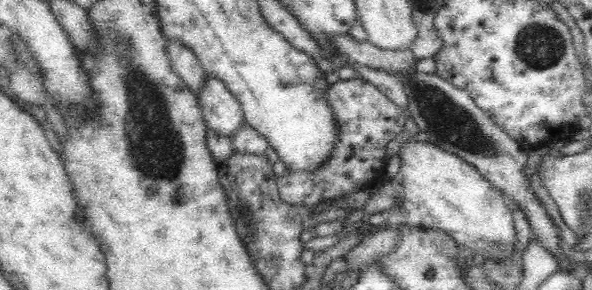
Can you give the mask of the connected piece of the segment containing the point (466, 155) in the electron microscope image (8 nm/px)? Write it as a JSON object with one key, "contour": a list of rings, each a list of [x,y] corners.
{"contour":[[[419,70],[400,72],[396,75],[404,84],[409,99],[410,117],[416,123],[418,130],[427,135],[427,140],[442,148],[442,150],[457,155],[462,160],[474,166],[488,180],[494,189],[500,190],[504,197],[514,202],[522,214],[526,214],[530,224],[530,240],[548,250],[559,263],[558,271],[574,274],[576,267],[572,257],[564,254],[560,246],[560,228],[546,212],[538,196],[530,188],[530,175],[525,173],[528,154],[525,147],[514,141],[492,119],[482,111],[466,90],[452,86],[437,73],[429,75]]]}

